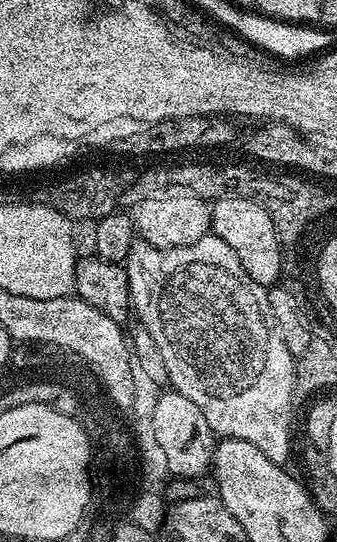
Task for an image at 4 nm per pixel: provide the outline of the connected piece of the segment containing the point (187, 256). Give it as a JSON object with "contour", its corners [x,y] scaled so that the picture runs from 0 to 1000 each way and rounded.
{"contour":[[[620,428],[561,454],[531,454],[528,458],[493,458],[472,461],[424,443],[395,445],[386,465],[374,478],[374,496],[380,500],[380,522],[386,524],[386,546],[392,548],[392,572],[415,585],[412,600],[427,603],[433,613],[457,624],[469,635],[472,648],[481,649],[493,683],[501,688],[507,718],[525,720],[552,738],[576,738],[611,768],[611,782],[623,782],[632,801],[653,808],[703,808],[730,812],[736,819],[772,815],[772,749],[777,749],[777,668],[789,664],[789,646],[801,642],[795,624],[789,624],[789,605],[783,605],[783,572],[777,561],[792,554],[792,541],[777,539],[777,531],[754,517],[712,517],[712,496],[718,487],[706,472],[694,472],[688,454],[671,441],[650,439],[647,434]]]}

